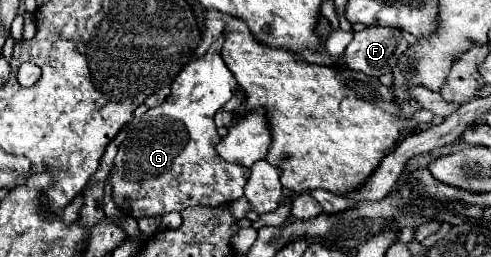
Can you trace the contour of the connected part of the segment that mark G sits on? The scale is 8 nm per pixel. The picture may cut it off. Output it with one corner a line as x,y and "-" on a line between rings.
219,37
213,47
205,53
203,59
195,59
187,63
187,67
175,77
171,83
171,95
161,105
149,109
141,119
133,117
129,123
127,137
119,145
119,153
115,157
115,169
111,171
111,189
113,201
119,209
125,207
123,201
129,201
125,209
129,217
143,219
143,217
157,217
171,211
183,211
187,207
221,207
229,201
237,201
243,197
243,187
249,179
249,169
243,165
227,163
219,159
215,145
221,141
217,127
213,123
215,113
237,93
237,81
223,63
219,55
219,47
223,37

